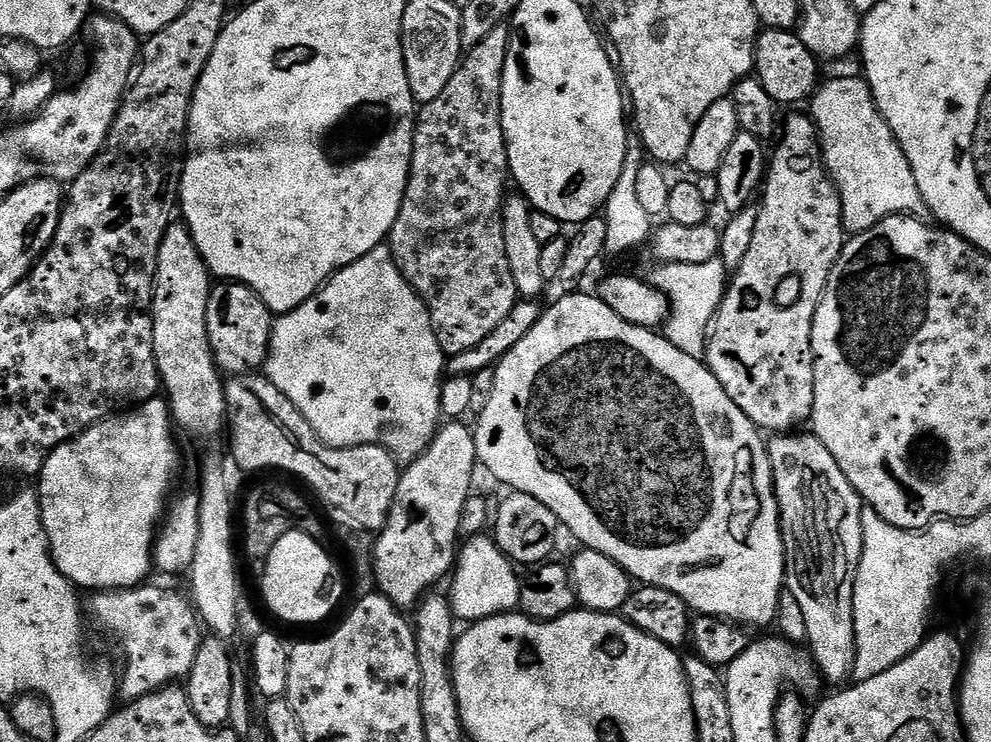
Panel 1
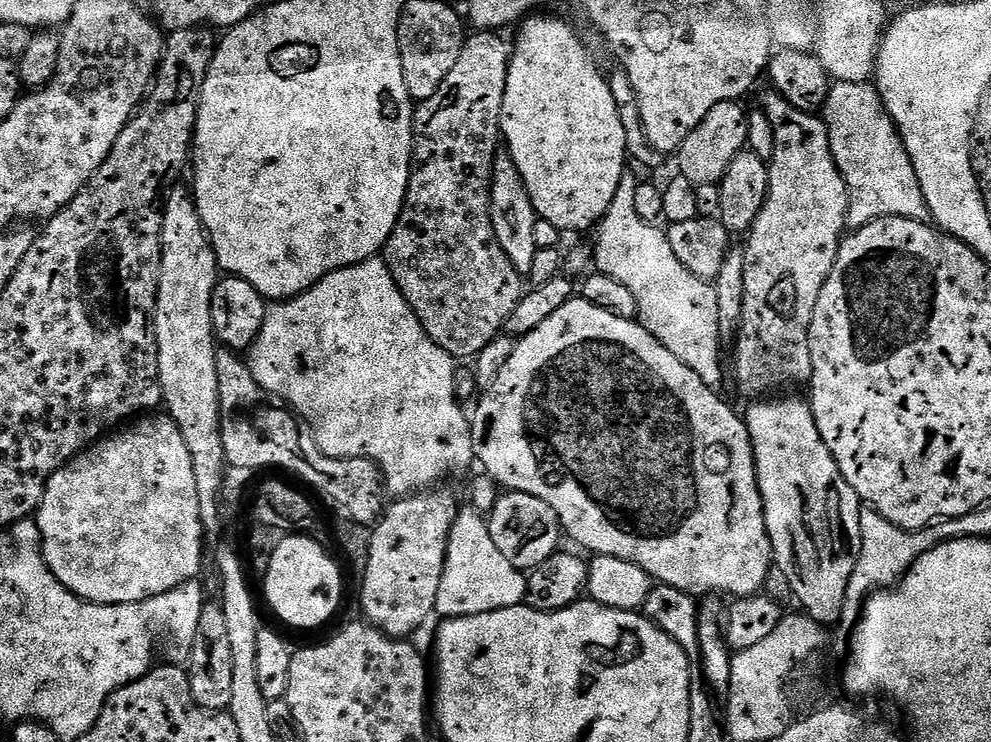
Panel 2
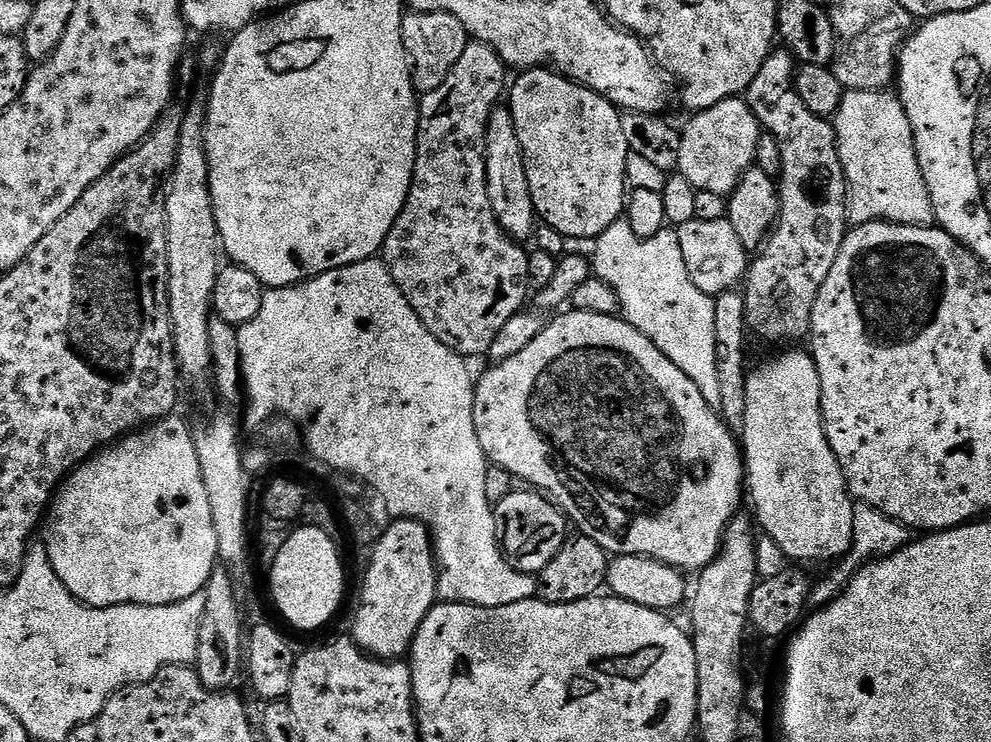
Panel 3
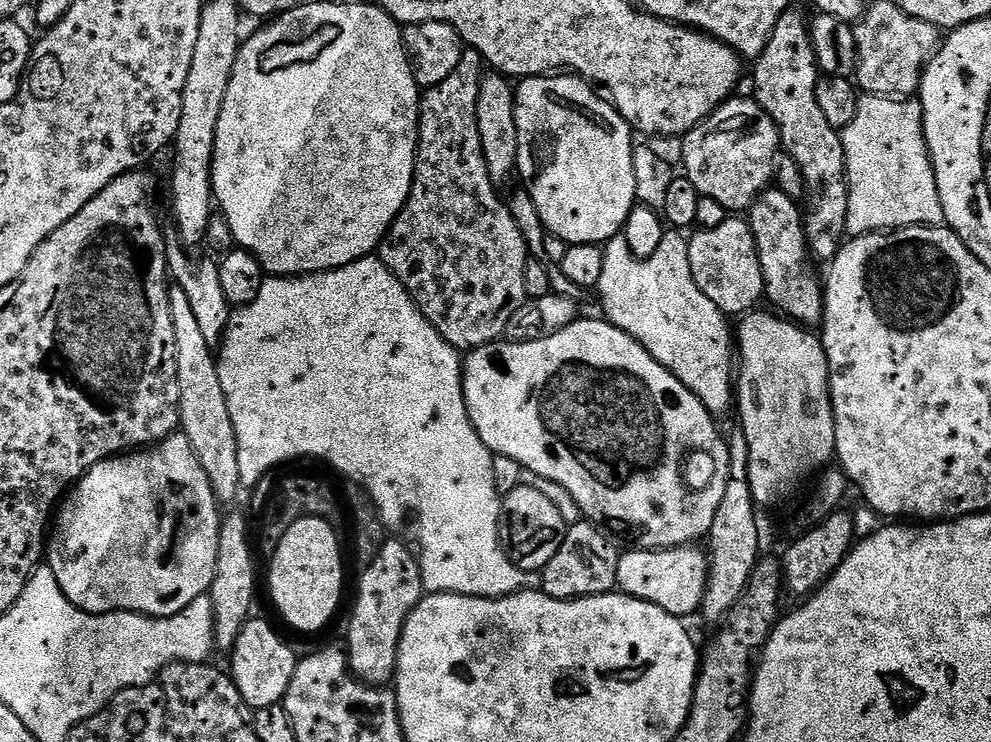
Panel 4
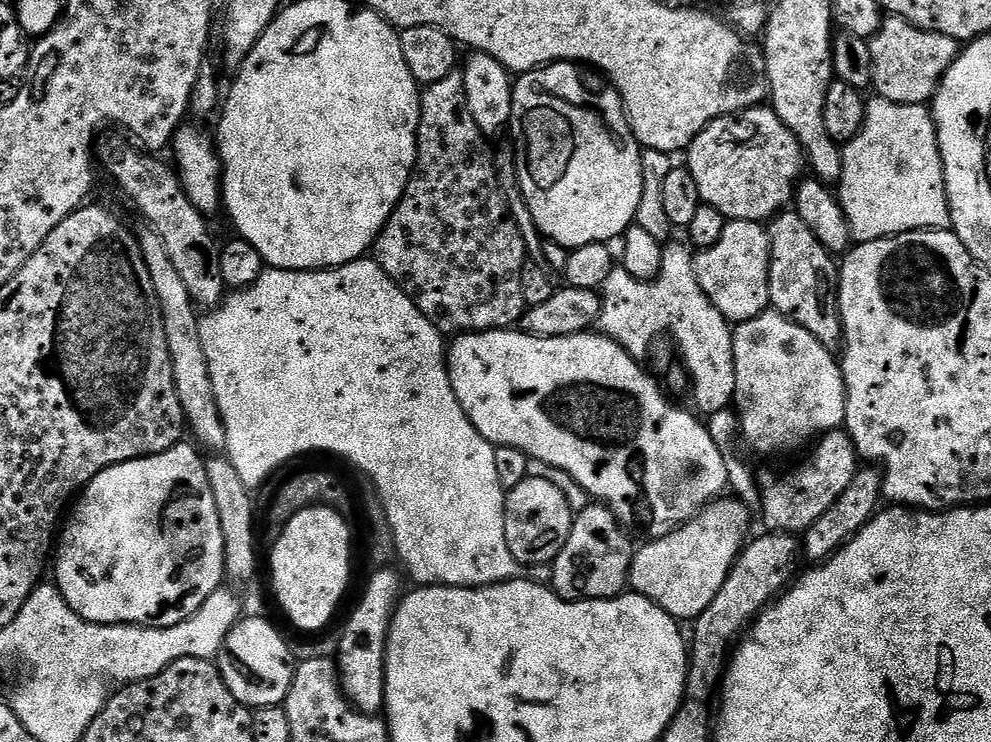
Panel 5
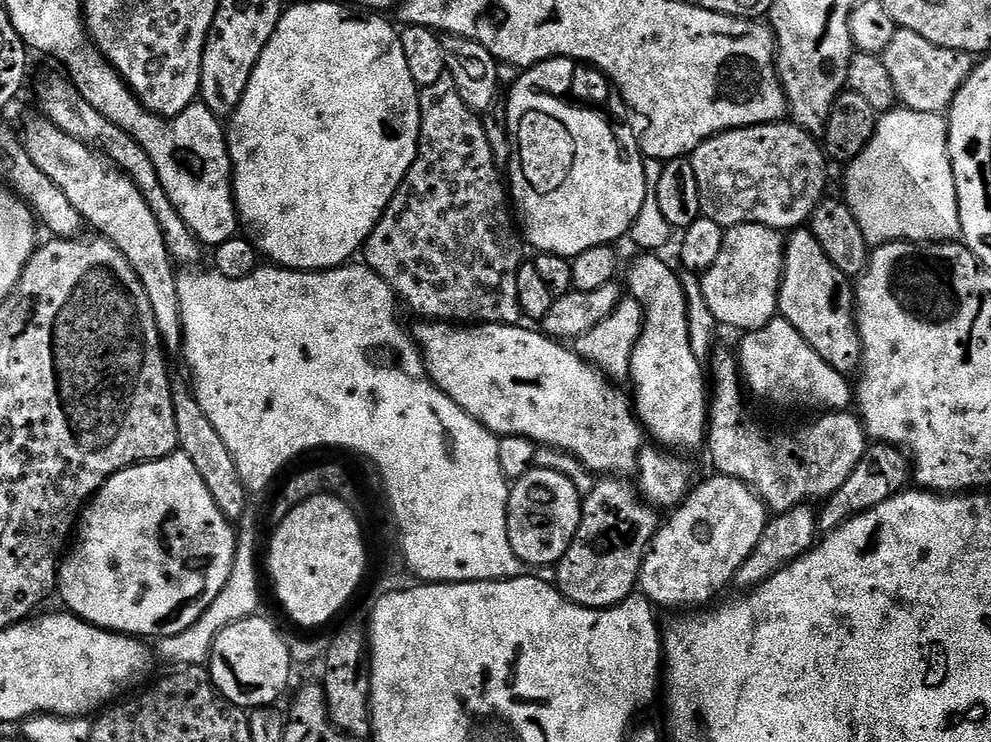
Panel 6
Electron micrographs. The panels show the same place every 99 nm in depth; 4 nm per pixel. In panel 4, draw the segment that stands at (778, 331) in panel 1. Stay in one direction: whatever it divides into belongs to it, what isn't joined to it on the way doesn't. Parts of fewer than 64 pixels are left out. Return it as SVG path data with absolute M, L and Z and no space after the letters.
M786 11L782 14L782 18L778 18L778 26L774 26L774 34L770 34L770 42L766 42L766 50L762 50L762 54L755 61L756 73L752 76L752 84L756 87L754 99L762 106L762 110L766 110L766 114L770 114L780 135L781 149L797 163L804 179L806 203L808 202L804 218L804 233L808 235L811 255L817 261L830 262L836 257L840 245L846 240L844 227L848 213L848 171L841 133L834 126L830 126L830 122L826 122L822 109L818 106L816 87L822 73L816 64L810 20L807 15L804 17L802 13L796 11Z

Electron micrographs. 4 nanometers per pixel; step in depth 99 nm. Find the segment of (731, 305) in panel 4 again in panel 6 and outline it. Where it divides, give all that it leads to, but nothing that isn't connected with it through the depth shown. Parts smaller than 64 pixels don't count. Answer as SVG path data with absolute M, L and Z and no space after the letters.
M739 224L733 228L727 229L722 242L722 250L718 254L718 258L714 260L714 266L710 266L707 272L703 273L700 285L702 286L702 294L706 298L706 306L710 310L710 314L714 314L717 325L728 328L741 328L741 333L747 334L758 330L762 326L766 326L770 321L777 319L778 309L780 307L780 279L784 273L784 241L785 237L781 235L777 229L768 228L765 224Z

